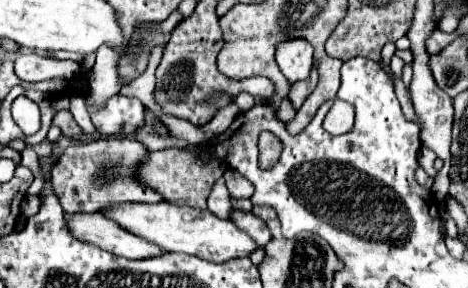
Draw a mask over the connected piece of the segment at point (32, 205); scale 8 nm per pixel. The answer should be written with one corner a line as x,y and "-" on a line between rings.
29,195
29,197
25,199
25,203
21,203
23,215
25,215
25,217
33,217
33,215
39,211
39,203
41,203
41,199
39,199
37,195

